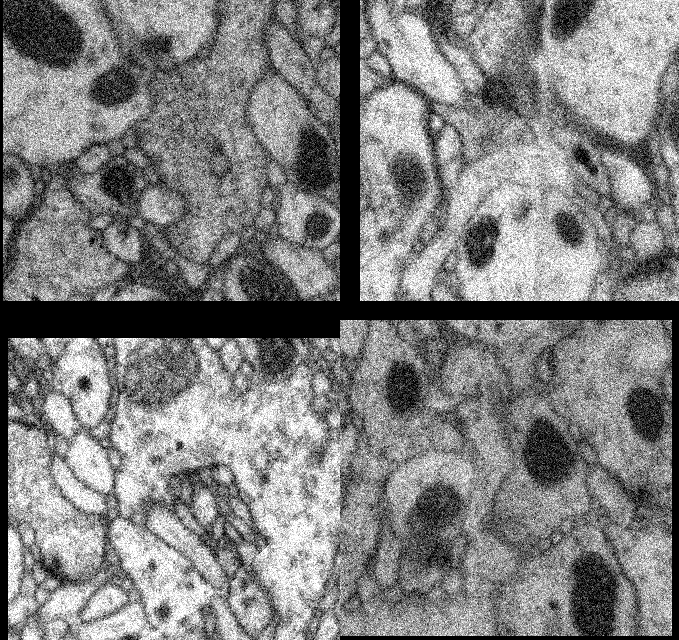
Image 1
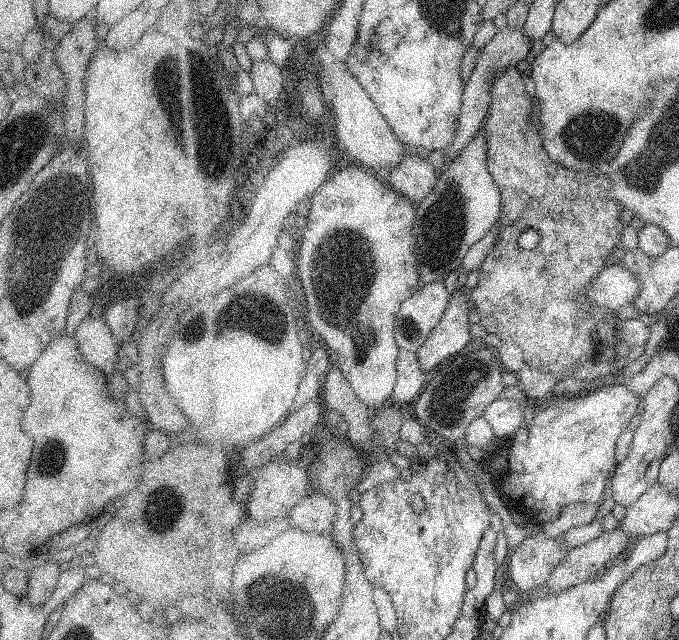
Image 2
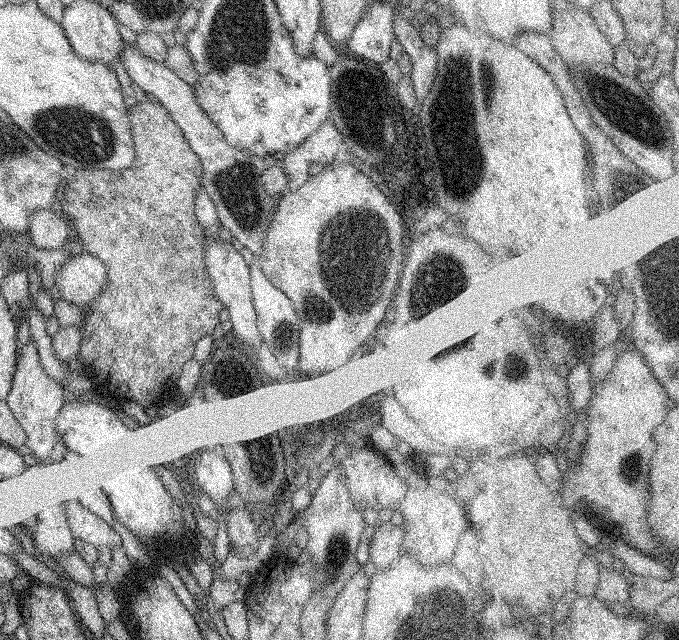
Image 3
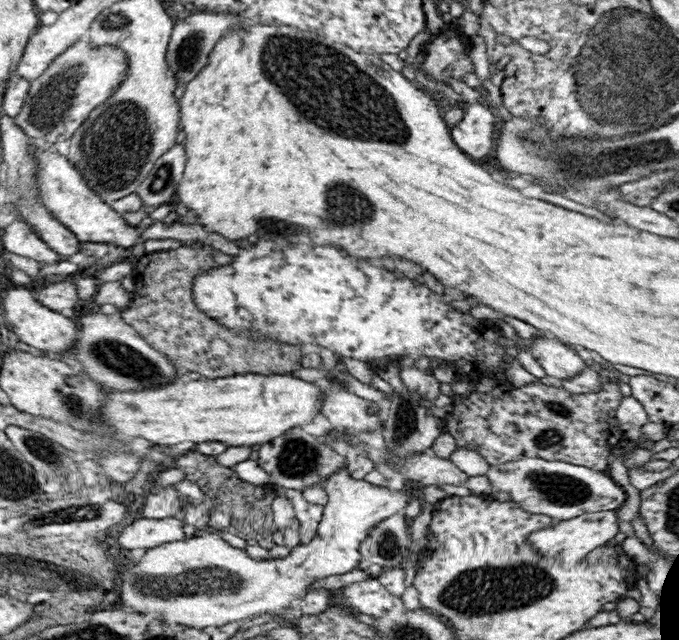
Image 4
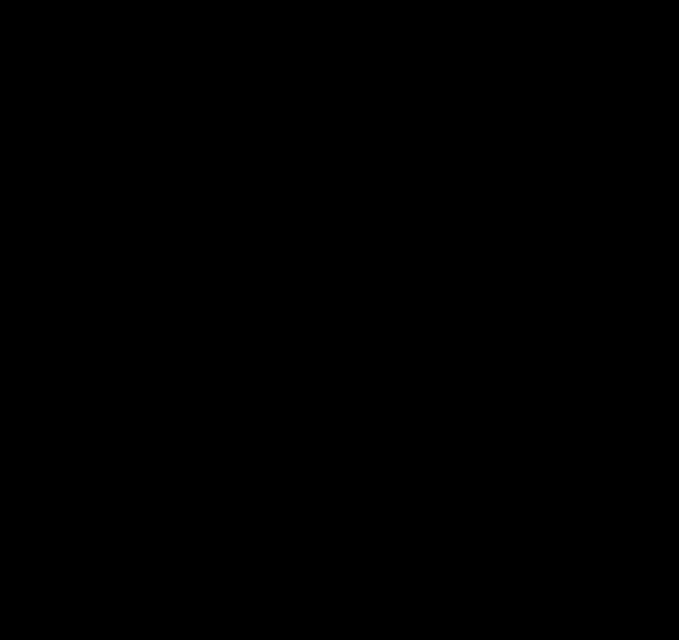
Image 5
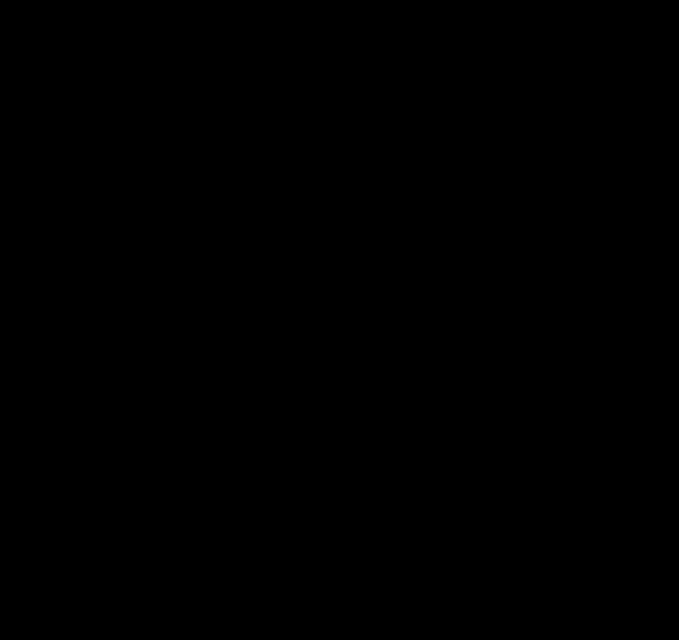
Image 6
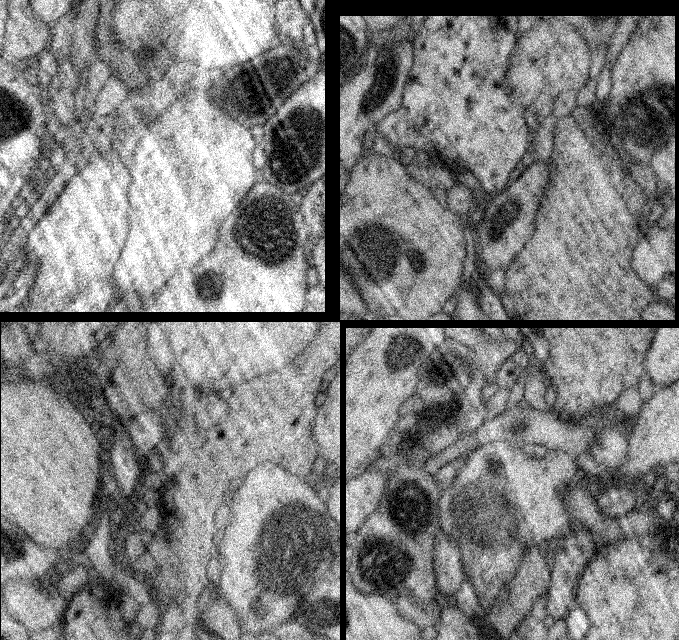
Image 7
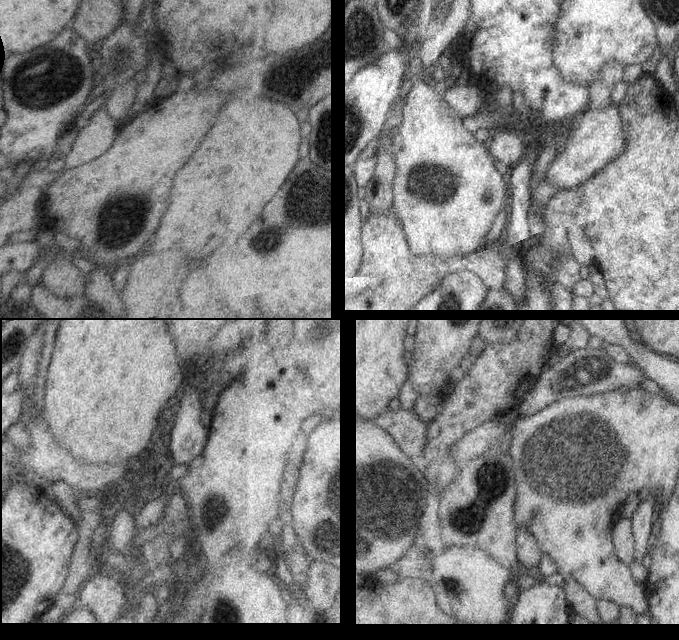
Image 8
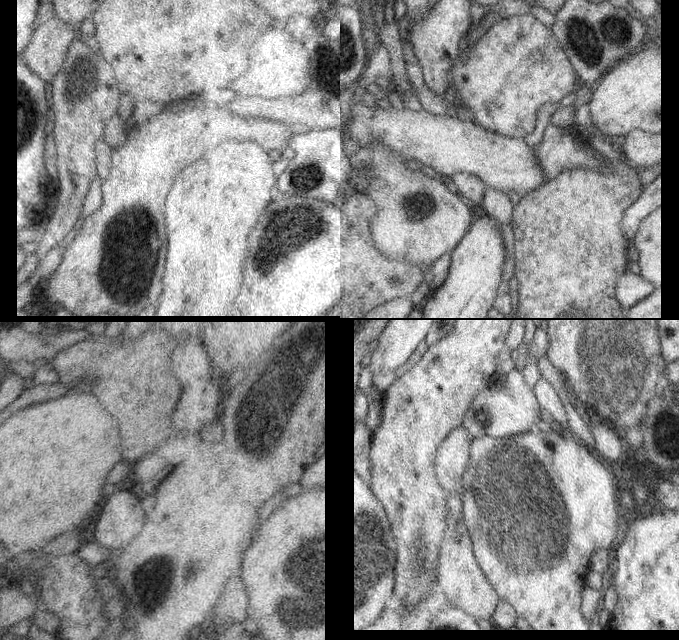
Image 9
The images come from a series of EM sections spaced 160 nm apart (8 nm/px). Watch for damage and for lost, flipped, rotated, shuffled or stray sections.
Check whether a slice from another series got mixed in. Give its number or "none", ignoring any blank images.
4

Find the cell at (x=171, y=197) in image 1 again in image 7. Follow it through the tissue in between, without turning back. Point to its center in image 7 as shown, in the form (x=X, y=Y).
(x=658, y=258)

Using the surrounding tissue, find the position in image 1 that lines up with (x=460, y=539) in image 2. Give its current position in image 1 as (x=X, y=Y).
(x=264, y=496)

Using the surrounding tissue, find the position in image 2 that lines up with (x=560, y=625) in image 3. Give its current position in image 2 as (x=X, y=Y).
(x=142, y=612)

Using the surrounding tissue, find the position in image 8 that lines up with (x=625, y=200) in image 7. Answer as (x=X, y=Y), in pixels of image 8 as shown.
(x=675, y=173)

